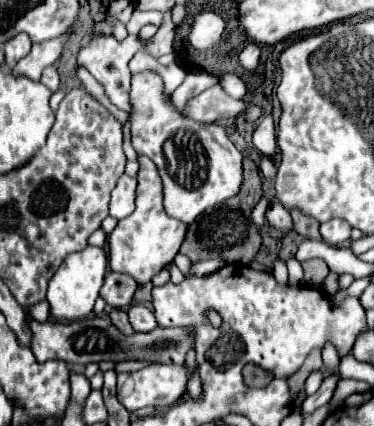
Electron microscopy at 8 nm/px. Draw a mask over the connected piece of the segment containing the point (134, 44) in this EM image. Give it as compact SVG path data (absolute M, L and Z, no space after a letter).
M97 35L93 37L87 45L81 47L79 55L77 55L77 63L81 63L105 89L105 95L123 111L131 111L131 103L129 103L129 81L131 81L131 73L127 63L131 61L131 57L142 48L141 40L137 35L128 35L127 39L117 41L113 35Z

